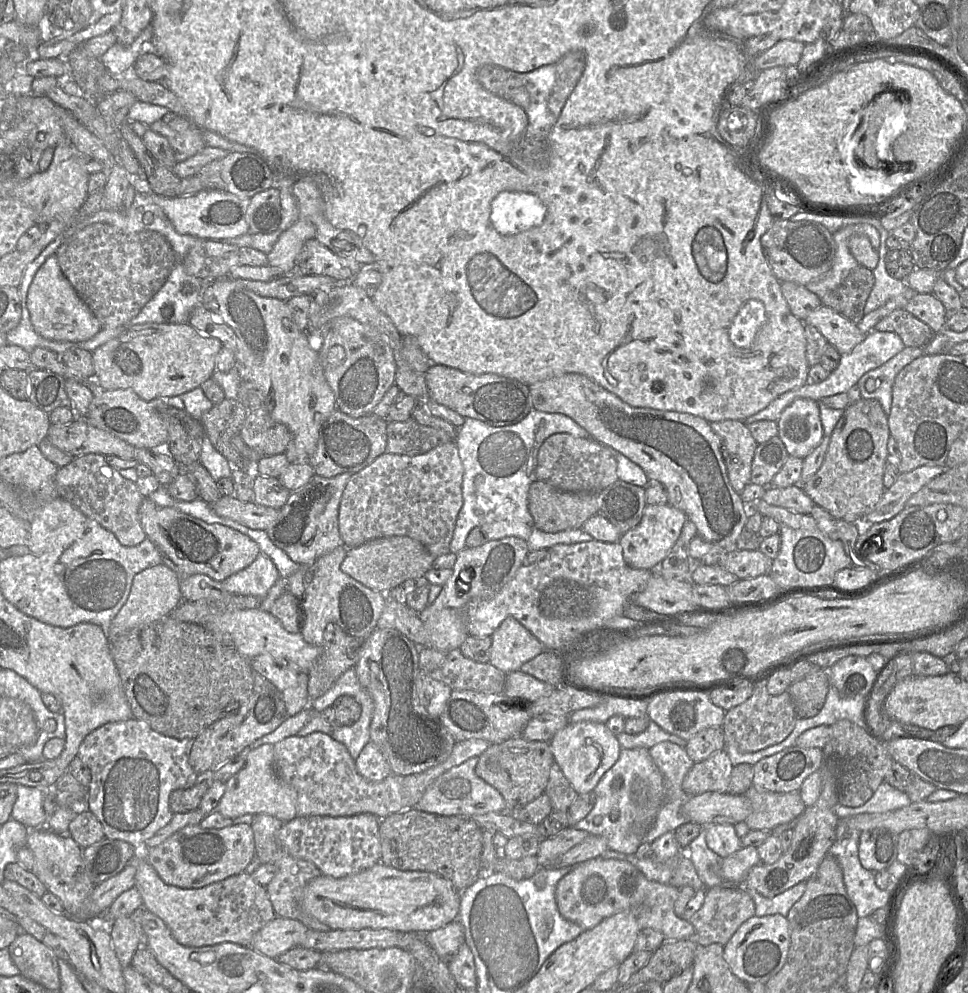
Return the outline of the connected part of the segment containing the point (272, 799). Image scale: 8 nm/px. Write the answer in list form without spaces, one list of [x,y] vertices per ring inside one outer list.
[[[264,744],[252,750],[244,767],[226,781],[225,792],[215,811],[231,819],[244,814],[268,814],[288,822],[297,816],[297,792],[281,780],[273,767],[272,744]]]

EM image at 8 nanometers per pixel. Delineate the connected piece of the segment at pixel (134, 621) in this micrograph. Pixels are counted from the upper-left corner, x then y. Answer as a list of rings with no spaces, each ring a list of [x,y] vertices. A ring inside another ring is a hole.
[[[164,563],[138,573],[134,577],[126,603],[106,628],[108,640],[110,641],[122,633],[170,616],[172,611],[184,601],[180,592],[179,582],[178,575]]]

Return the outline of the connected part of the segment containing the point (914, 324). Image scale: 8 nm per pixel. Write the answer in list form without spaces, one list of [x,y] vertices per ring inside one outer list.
[[[897,309],[875,325],[880,332],[894,332],[903,341],[905,347],[923,348],[935,335],[932,329],[907,312]]]

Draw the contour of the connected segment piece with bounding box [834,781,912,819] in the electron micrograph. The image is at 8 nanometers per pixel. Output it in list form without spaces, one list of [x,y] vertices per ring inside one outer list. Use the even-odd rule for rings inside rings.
[[[884,781],[861,807],[850,808],[838,803],[834,807],[834,812],[839,819],[845,819],[859,814],[885,813],[901,809],[911,803],[905,792]]]

